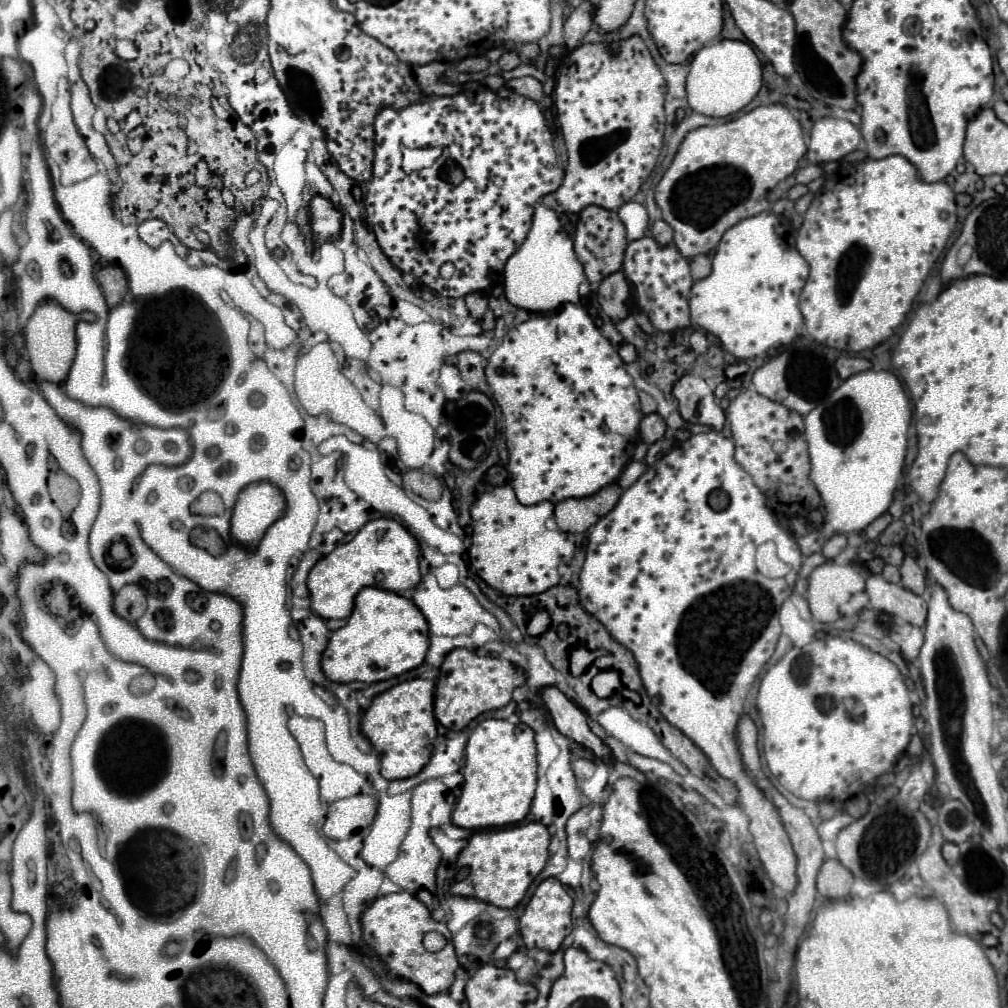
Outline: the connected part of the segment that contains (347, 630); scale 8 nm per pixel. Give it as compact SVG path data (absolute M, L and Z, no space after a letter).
M363 588L355 598L355 610L347 626L335 630L329 638L321 660L323 672L329 680L341 684L355 680L365 684L391 680L425 662L429 640L429 626L413 600L383 588Z

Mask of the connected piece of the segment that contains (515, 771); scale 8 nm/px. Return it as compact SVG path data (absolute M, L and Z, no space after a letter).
M483 720L473 734L469 736L467 748L465 748L465 768L463 768L465 784L463 794L453 810L453 824L461 828L489 828L489 826L505 826L505 824L517 824L525 820L531 808L531 800L535 796L537 788L537 744L535 744L535 732L527 724L511 724L507 720Z

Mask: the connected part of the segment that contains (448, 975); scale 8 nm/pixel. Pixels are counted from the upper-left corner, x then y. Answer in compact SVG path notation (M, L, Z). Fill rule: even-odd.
M397 892L375 898L375 902L371 902L363 912L361 924L365 942L383 958L383 962L387 962L387 970L393 978L411 980L419 984L425 994L447 992L451 988L455 972L459 968L455 948L451 942L451 932L447 930L445 922L435 922L425 904L419 902L413 894ZM431 930L441 932L447 938L447 946L439 952L427 952L423 948L423 936Z

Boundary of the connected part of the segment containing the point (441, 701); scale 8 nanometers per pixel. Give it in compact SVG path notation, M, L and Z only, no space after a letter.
M455 648L445 656L441 676L435 686L435 716L445 728L463 730L479 714L507 706L511 702L513 690L523 684L525 674L509 660L477 656L473 650Z

